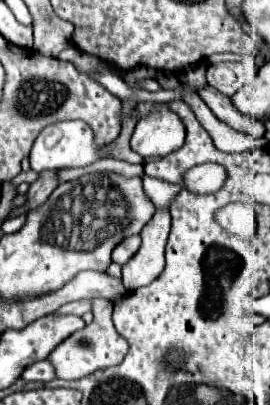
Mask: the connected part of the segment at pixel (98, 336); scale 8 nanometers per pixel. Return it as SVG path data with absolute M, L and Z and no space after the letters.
M104 298L98 300L98 310L94 310L92 304L94 320L90 326L74 332L70 338L66 338L60 346L56 346L56 350L48 356L48 360L54 364L56 368L56 376L64 378L64 380L78 380L84 378L88 374L92 374L94 370L100 368L108 368L108 366L116 366L124 360L126 352L128 352L128 342L118 334L113 321L113 304Z

